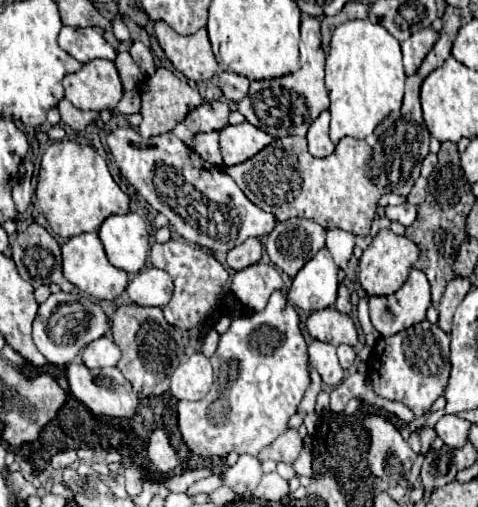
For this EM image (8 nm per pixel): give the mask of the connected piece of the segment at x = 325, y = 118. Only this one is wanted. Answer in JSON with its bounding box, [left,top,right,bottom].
[306,110,334,158]

